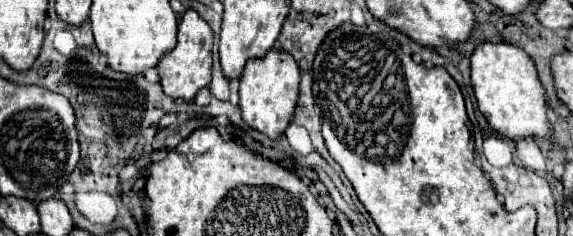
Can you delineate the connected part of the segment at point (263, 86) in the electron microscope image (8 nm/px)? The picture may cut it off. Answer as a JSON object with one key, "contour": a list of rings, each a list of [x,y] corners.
{"contour":[[[271,49],[263,59],[251,59],[245,65],[245,71],[241,75],[241,87],[239,87],[239,107],[243,113],[243,121],[267,135],[269,139],[277,139],[285,133],[287,125],[293,121],[293,113],[299,99],[299,81],[301,73],[293,57],[285,51]]]}

